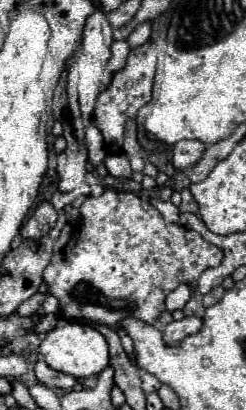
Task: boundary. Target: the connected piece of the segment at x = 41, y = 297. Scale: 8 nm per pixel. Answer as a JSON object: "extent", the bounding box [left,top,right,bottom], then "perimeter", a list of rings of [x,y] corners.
{"extent":[17,293,46,316],"perimeter":[[[37,293],[33,295],[29,300],[23,302],[17,309],[17,313],[21,316],[30,316],[33,313],[36,313],[42,307],[42,304],[46,298],[45,294]]]}

